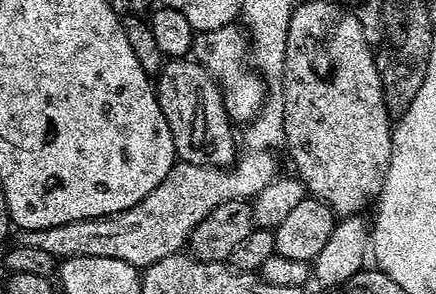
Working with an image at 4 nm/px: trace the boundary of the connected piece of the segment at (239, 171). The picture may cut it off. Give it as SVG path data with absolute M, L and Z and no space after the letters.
M249 152L230 168L197 166L182 161L139 204L105 218L75 220L55 228L22 230L16 236L18 247L42 250L54 259L114 258L144 268L178 253L188 243L193 229L224 202L253 200L275 178L273 157L269 152Z

